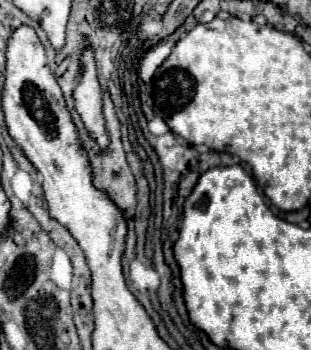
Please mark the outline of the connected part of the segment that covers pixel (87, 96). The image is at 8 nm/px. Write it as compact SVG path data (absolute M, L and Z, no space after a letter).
M87 48L81 54L81 64L83 64L83 74L79 78L79 84L73 92L75 96L75 108L81 114L81 120L85 122L87 130L91 132L91 136L97 140L97 144L101 148L107 148L109 144L109 136L105 130L105 120L101 114L101 104L103 104L103 94L97 82L97 72L95 72L95 58L93 58L93 50Z

